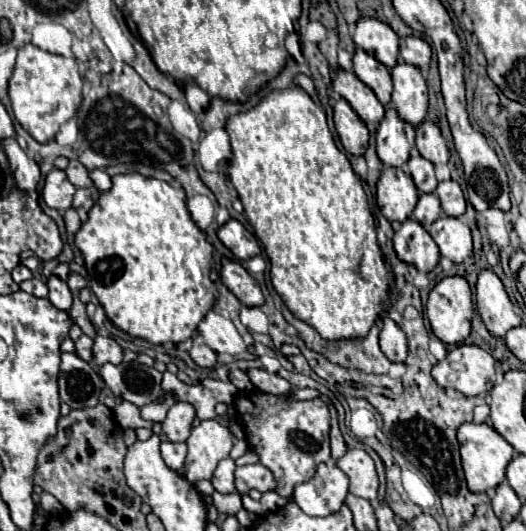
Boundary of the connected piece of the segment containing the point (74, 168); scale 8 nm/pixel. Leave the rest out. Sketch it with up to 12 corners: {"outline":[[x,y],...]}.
{"outline":[[69,161],[67,179],[79,187],[91,187],[89,171],[79,161]]}

